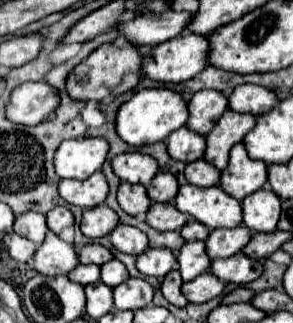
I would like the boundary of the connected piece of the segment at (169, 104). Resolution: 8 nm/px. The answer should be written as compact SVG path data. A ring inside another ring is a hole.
M148 88L136 92L128 102L124 102L116 112L116 132L130 146L156 144L168 138L170 132L182 128L188 120L188 108L180 94L166 88Z

